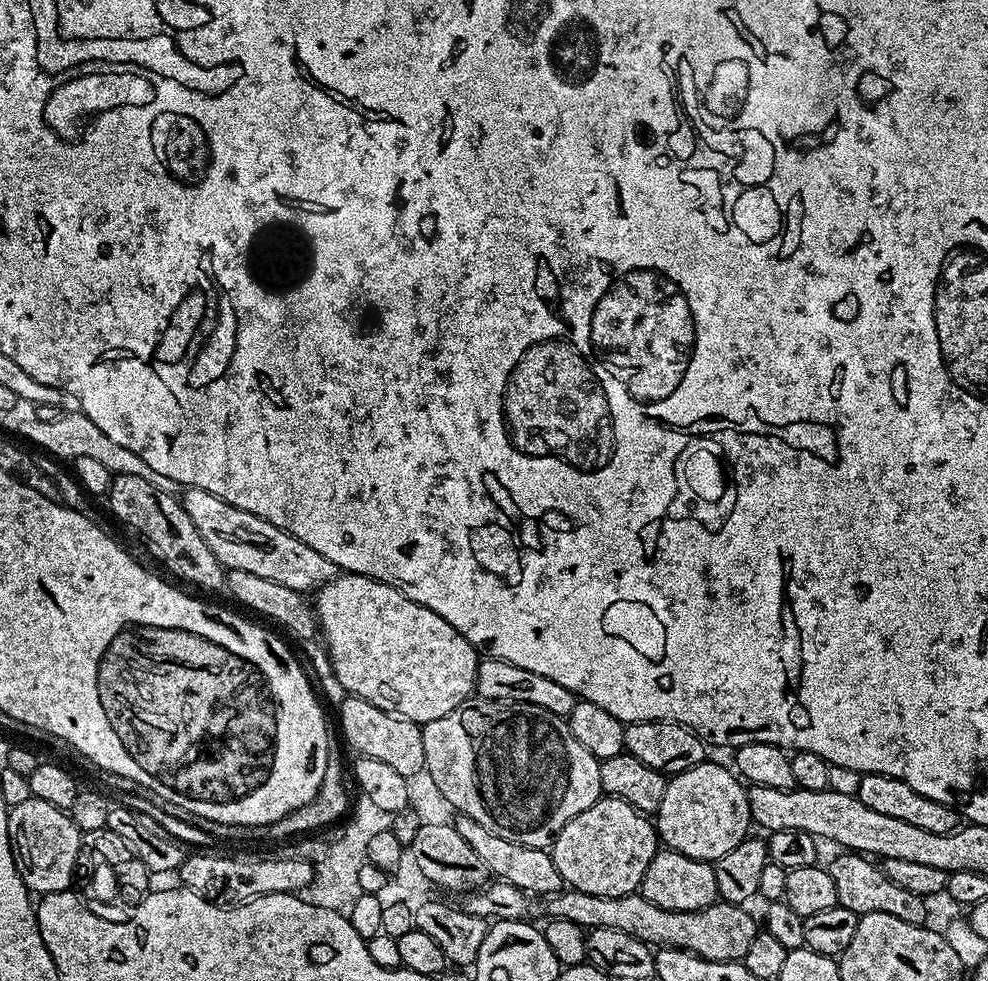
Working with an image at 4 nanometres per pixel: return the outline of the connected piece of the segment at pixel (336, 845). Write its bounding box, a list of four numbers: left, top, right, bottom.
[300,794,393,912]

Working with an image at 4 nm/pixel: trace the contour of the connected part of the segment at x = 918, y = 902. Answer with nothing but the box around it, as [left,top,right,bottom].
[826,850,929,925]

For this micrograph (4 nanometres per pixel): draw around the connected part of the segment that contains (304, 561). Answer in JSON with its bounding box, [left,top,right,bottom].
[182,487,338,594]

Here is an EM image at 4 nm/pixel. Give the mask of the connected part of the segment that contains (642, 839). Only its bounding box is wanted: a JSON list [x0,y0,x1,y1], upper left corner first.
[551,796,658,896]

